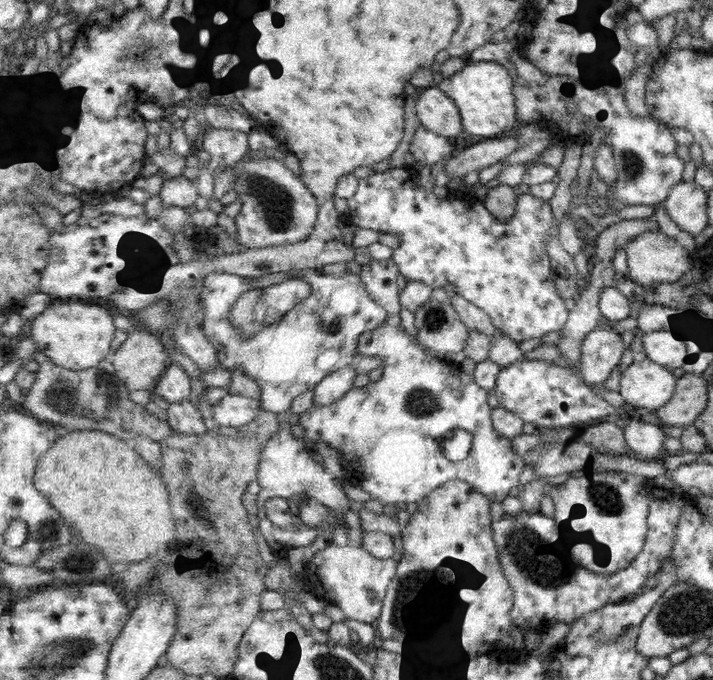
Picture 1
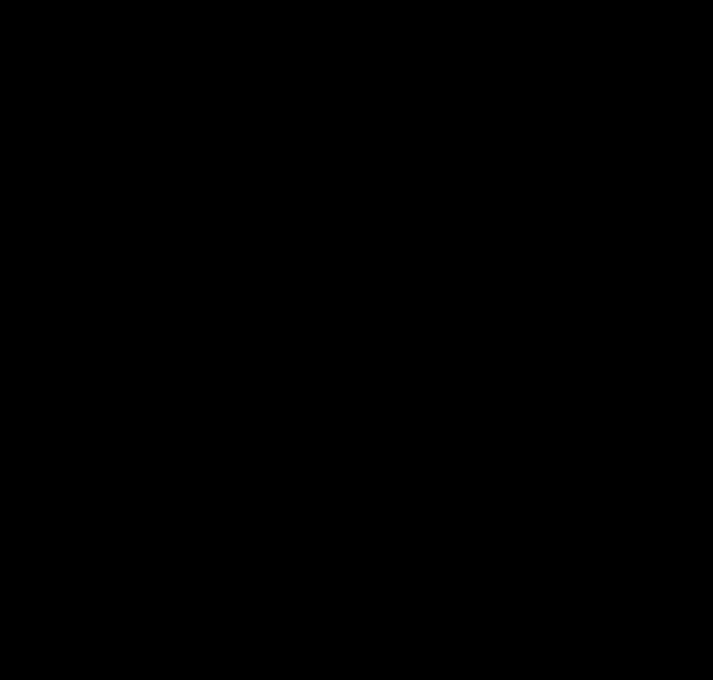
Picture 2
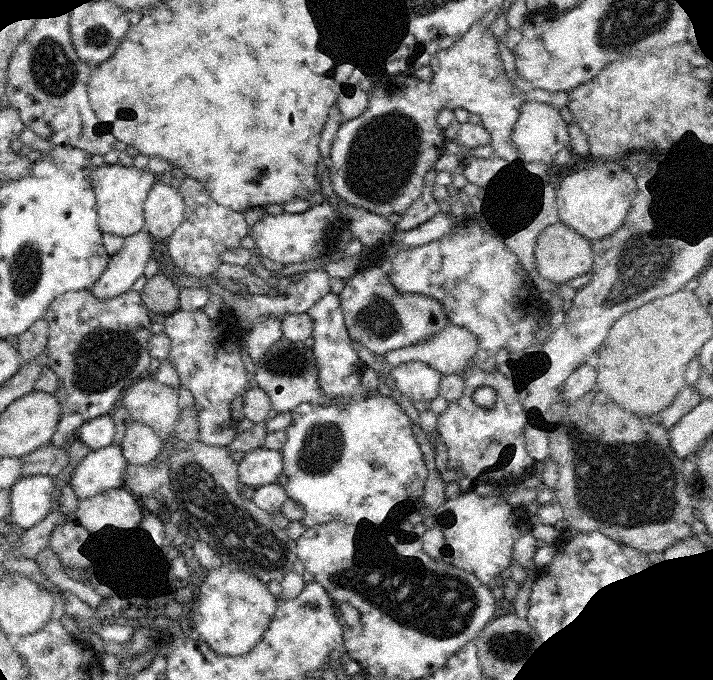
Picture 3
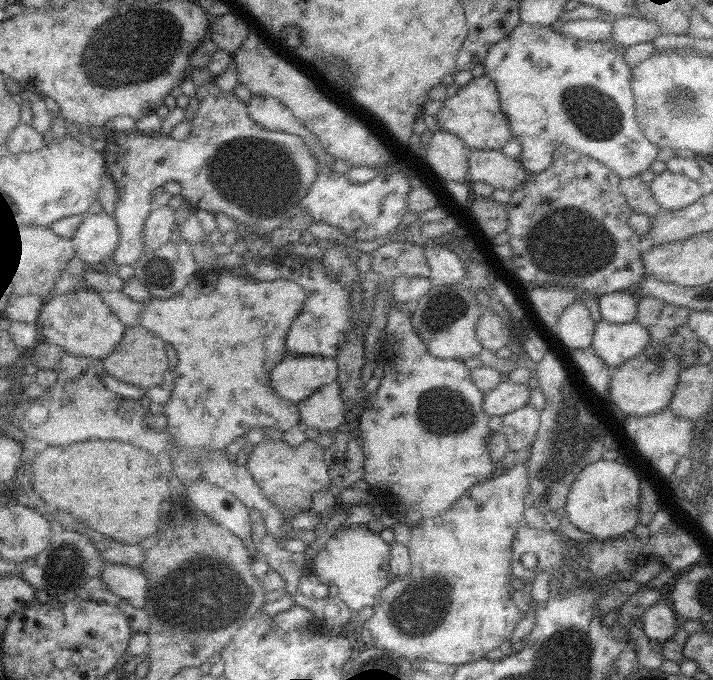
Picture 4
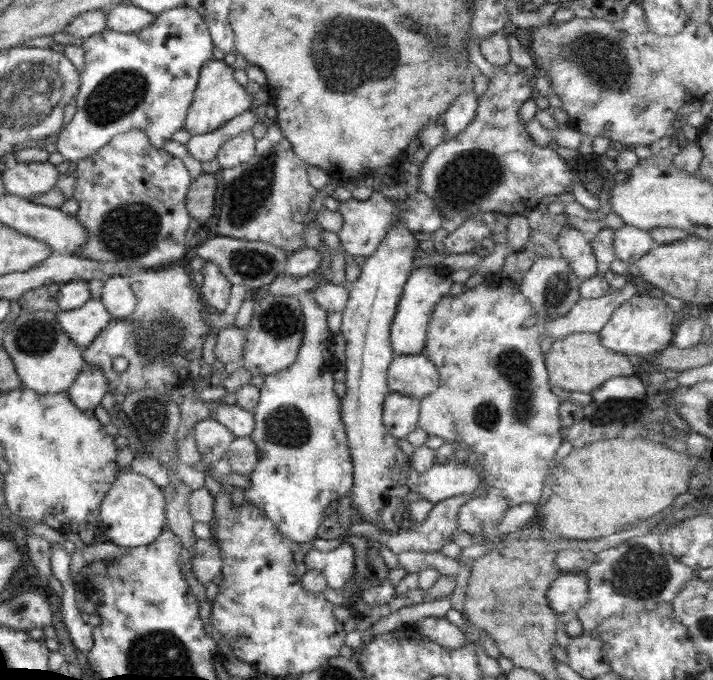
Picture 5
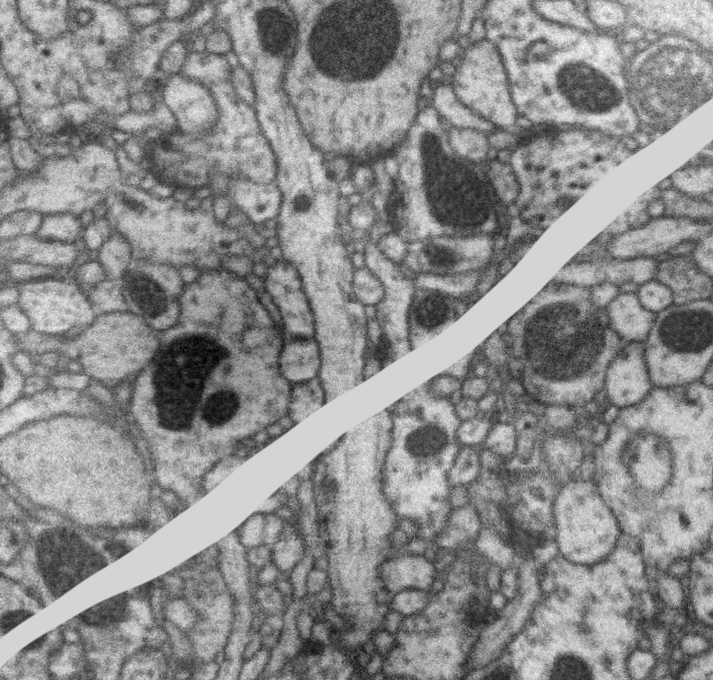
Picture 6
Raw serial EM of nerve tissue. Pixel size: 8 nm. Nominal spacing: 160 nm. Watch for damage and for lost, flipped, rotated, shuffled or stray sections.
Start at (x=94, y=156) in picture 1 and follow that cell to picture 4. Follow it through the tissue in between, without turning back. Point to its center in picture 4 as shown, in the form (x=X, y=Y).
(x=228, y=164)

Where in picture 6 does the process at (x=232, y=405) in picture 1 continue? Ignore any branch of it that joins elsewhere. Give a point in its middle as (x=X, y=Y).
(x=302, y=359)

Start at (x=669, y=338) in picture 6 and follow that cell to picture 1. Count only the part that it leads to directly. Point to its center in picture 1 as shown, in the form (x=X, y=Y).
(x=648, y=384)

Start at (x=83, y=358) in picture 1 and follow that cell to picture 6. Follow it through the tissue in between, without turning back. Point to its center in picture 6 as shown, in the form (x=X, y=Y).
(x=57, y=307)

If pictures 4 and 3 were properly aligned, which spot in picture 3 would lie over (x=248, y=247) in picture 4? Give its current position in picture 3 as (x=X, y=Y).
(x=419, y=209)

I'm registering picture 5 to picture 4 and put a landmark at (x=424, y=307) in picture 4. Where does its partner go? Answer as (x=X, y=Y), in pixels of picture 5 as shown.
(x=302, y=319)

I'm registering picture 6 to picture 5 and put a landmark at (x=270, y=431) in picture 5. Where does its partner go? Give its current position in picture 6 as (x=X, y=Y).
(x=448, y=437)

